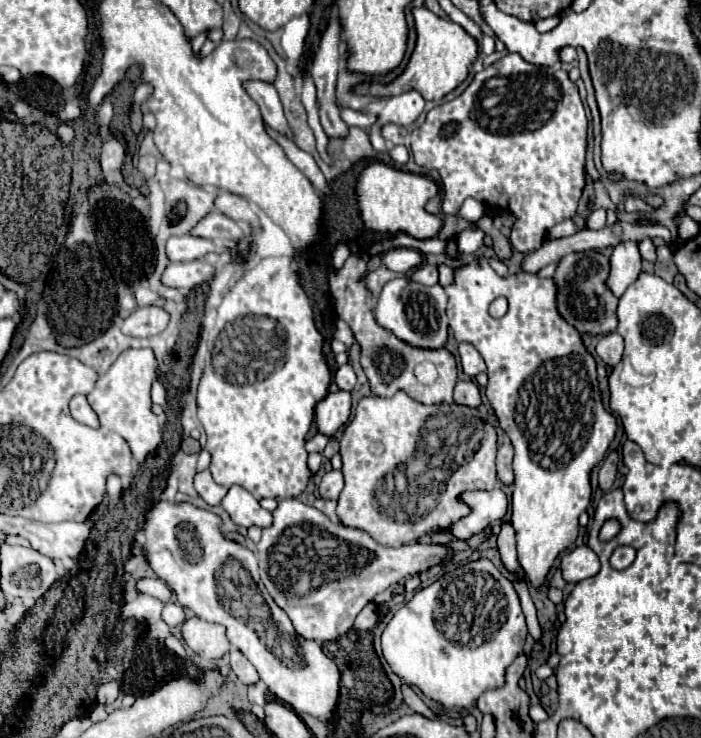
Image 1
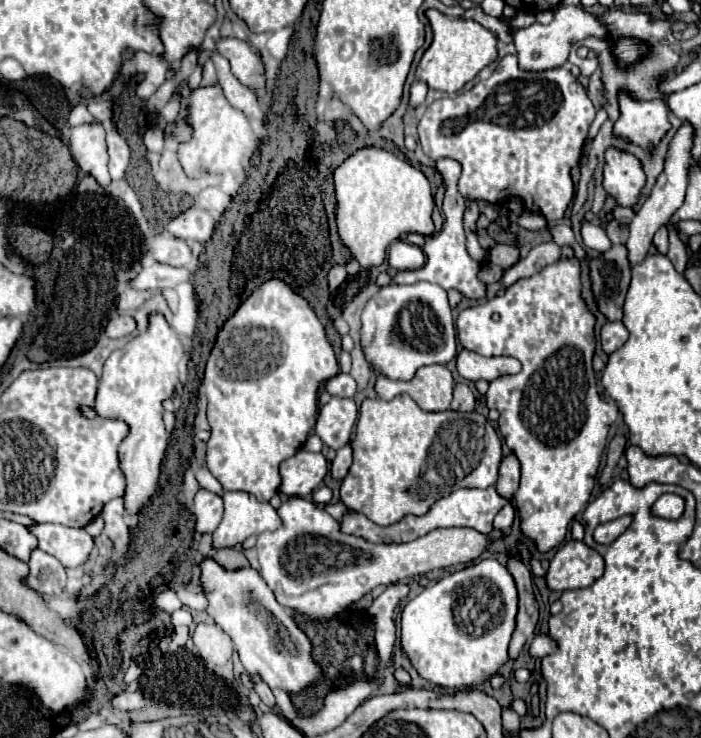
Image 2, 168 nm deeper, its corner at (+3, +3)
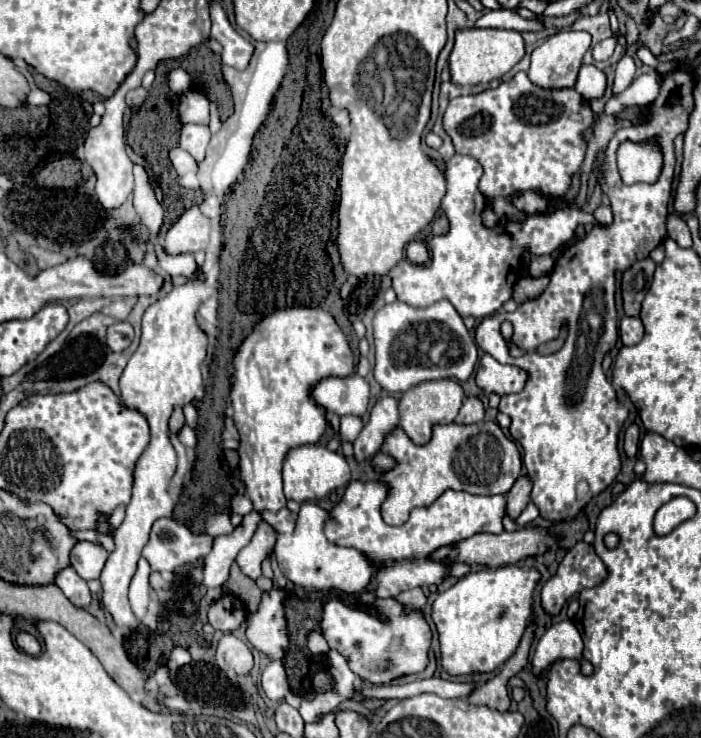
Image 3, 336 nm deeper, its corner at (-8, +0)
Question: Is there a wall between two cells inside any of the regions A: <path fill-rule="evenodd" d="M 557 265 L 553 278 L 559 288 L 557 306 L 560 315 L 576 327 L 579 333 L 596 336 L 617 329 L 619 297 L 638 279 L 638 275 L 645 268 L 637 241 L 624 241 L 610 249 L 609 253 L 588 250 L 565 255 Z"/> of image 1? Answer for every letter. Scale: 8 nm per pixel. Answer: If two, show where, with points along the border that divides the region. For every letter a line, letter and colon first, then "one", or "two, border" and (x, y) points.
A: two, border (609, 253), (609, 272), (606, 283), (618, 298)

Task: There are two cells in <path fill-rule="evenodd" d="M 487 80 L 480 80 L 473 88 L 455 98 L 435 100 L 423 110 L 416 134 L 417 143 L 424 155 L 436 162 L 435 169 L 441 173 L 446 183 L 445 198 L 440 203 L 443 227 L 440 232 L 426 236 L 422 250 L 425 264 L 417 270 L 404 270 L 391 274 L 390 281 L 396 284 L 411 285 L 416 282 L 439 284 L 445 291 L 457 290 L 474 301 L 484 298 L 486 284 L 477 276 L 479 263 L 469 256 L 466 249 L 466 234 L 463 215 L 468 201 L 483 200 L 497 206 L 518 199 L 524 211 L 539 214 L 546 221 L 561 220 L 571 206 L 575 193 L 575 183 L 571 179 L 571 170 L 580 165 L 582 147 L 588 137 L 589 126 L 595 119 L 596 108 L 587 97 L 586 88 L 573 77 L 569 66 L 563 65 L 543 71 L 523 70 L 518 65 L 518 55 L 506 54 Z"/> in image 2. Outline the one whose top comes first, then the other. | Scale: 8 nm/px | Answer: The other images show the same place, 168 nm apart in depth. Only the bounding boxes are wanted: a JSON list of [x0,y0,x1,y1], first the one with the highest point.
[[416,54,596,221],[390,158,486,301]]

